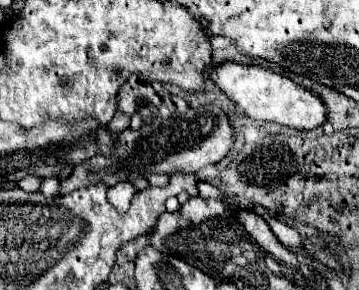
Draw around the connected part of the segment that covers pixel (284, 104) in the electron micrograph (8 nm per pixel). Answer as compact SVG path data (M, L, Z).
M226 61L210 71L210 79L246 117L250 117L256 123L270 121L294 129L316 129L326 119L326 109L318 95L294 83L292 79L274 73L272 69Z

